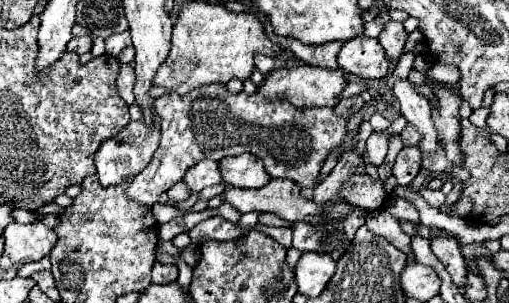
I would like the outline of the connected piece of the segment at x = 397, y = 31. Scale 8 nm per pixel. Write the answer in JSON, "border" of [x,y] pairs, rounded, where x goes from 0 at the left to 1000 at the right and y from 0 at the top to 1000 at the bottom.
{"border":[[[760,69],[752,83],[741,135],[752,149],[752,162],[760,168],[764,188],[788,188],[792,149],[796,149],[796,96],[792,96],[792,76]]]}

